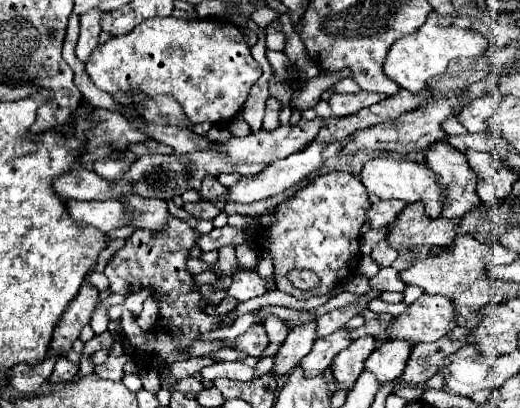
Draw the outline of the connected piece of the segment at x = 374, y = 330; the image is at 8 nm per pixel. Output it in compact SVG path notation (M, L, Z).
M368 320L362 327L351 330L351 332L349 332L349 336L351 336L351 340L357 340L357 338L366 335L378 338L378 335L383 333L389 324L391 324L391 321L381 322L378 320Z

